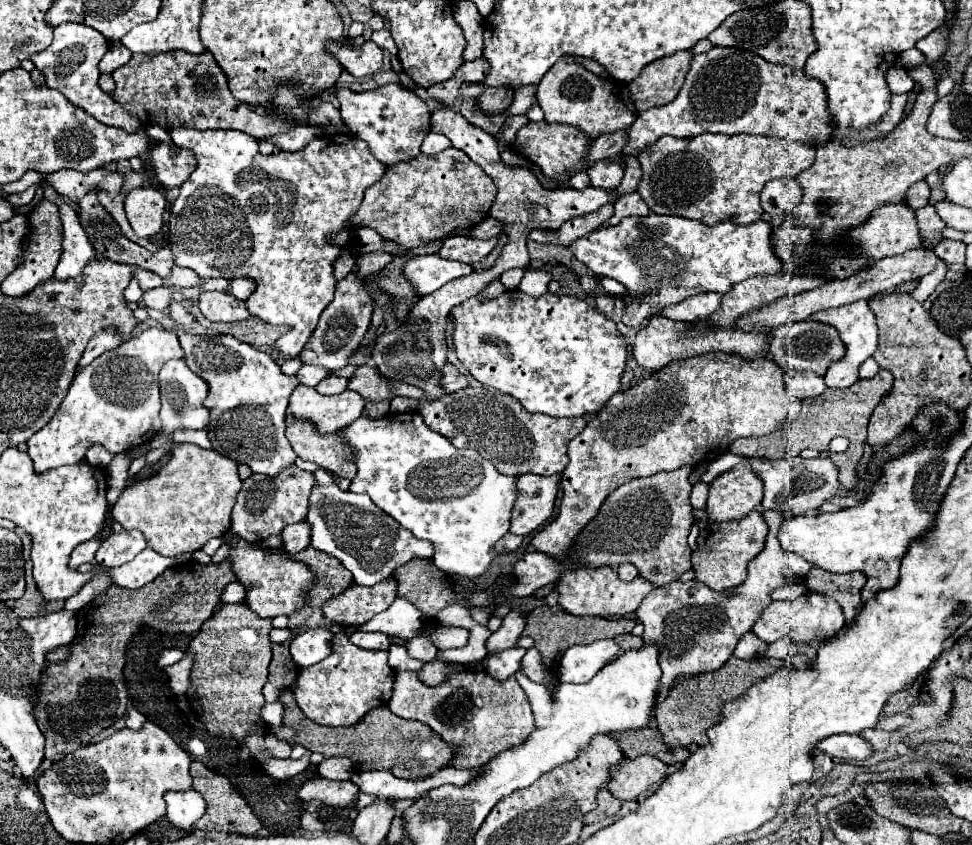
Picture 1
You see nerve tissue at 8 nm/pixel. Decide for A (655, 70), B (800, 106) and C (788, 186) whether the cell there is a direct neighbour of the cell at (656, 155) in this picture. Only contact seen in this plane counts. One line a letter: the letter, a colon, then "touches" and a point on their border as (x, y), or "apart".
A: apart
B: touches (729, 134)
C: touches (765, 184)

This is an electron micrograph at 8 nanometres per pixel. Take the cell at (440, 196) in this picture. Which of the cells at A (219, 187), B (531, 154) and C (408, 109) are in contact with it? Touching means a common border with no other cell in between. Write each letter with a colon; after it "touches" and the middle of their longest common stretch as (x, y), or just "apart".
A: touches (363, 198)
B: apart
C: touches (404, 161)

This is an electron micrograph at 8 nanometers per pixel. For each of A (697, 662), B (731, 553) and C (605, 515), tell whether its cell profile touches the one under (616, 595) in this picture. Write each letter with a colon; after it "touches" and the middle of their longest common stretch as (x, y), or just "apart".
A: touches (645, 597)
B: apart
C: touches (593, 568)

